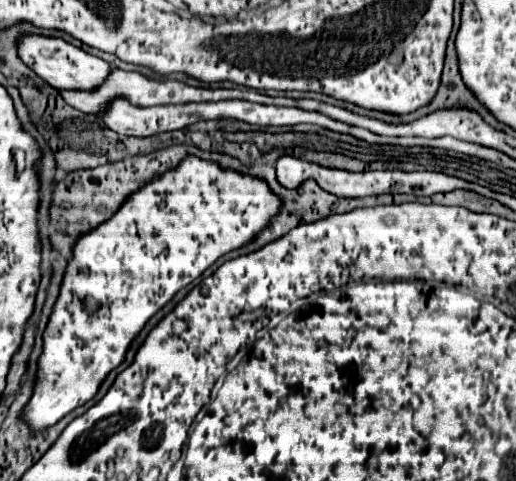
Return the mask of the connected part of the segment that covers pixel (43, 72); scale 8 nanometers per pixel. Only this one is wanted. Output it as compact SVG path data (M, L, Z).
M42 35L22 37L18 41L18 55L30 69L34 69L34 73L40 79L44 79L54 89L94 91L106 81L106 77L112 71L112 67L106 61L102 61L100 57L94 57L94 55L66 43L64 39L54 39L54 37L42 37Z

